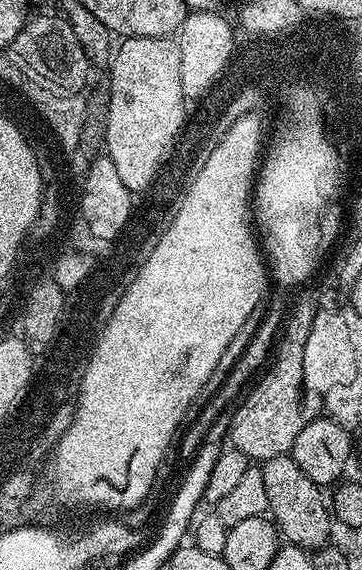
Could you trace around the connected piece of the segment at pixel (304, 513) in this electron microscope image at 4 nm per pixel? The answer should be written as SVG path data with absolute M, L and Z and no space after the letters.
M285 454L266 459L261 469L265 476L265 492L269 495L267 509L282 541L308 552L314 552L328 545L332 541L333 518L320 486L309 480L309 476L305 476L305 472L301 472L301 468L297 468L294 460Z

